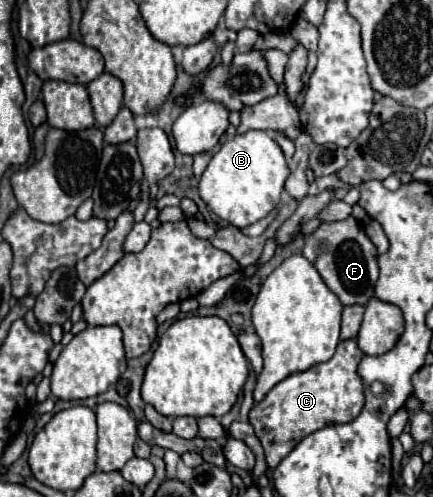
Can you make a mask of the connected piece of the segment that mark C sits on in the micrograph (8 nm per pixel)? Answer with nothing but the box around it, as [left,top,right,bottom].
[250,339,364,469]

